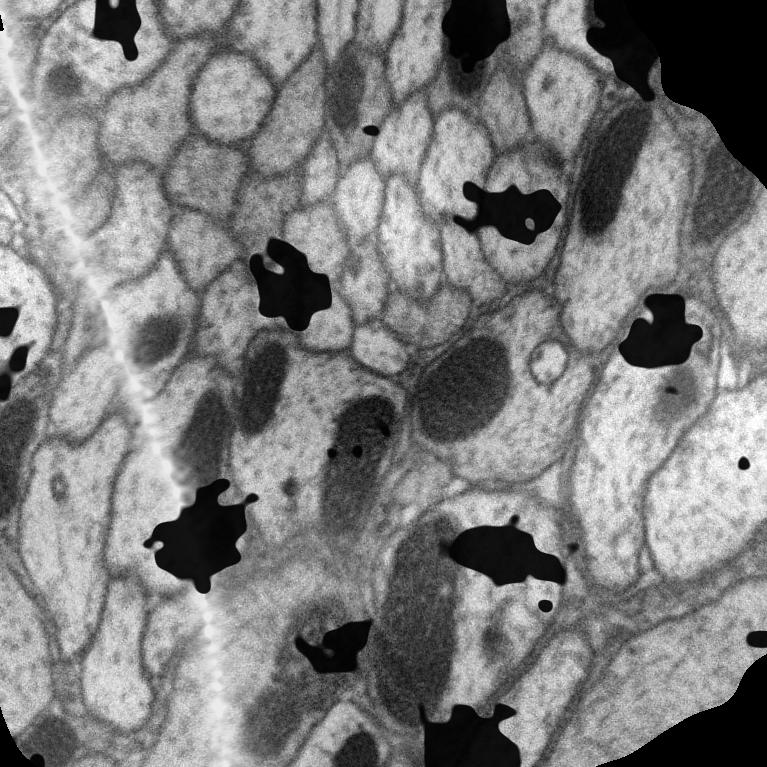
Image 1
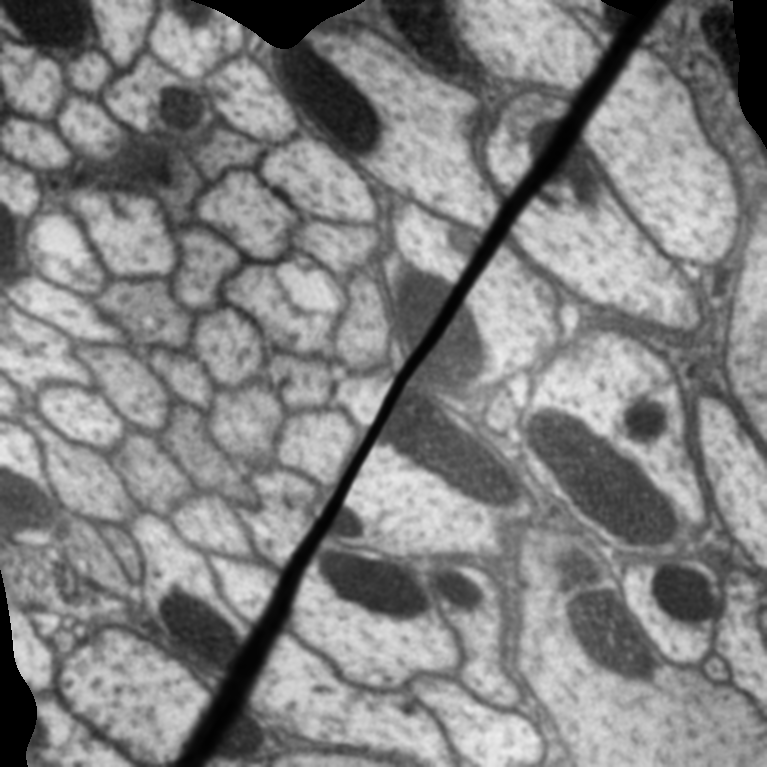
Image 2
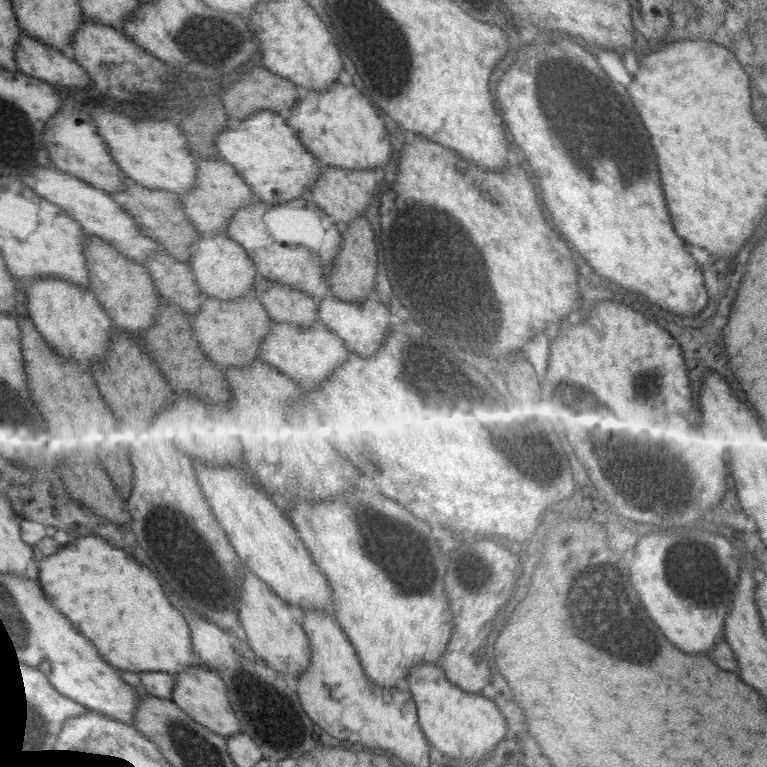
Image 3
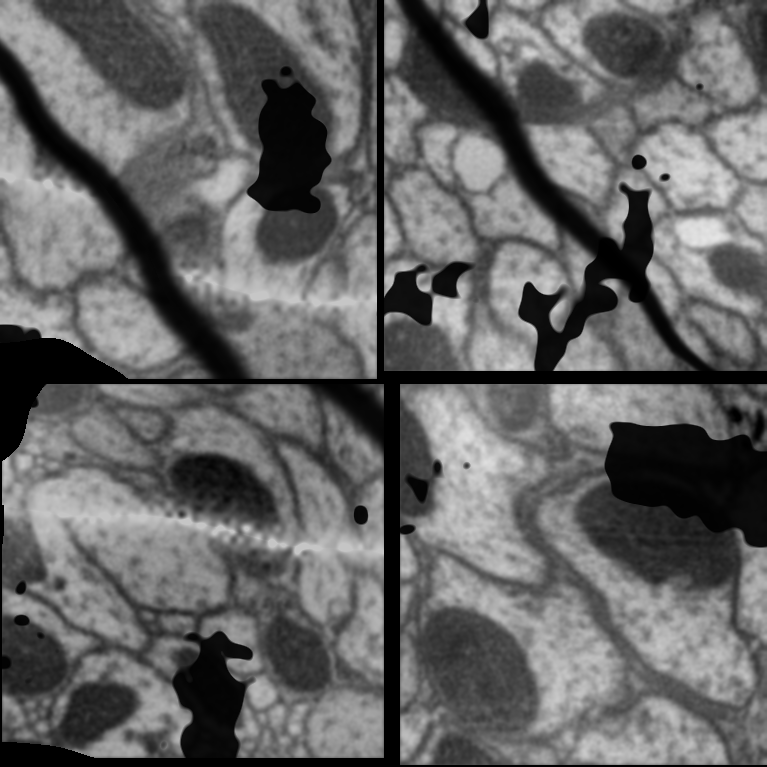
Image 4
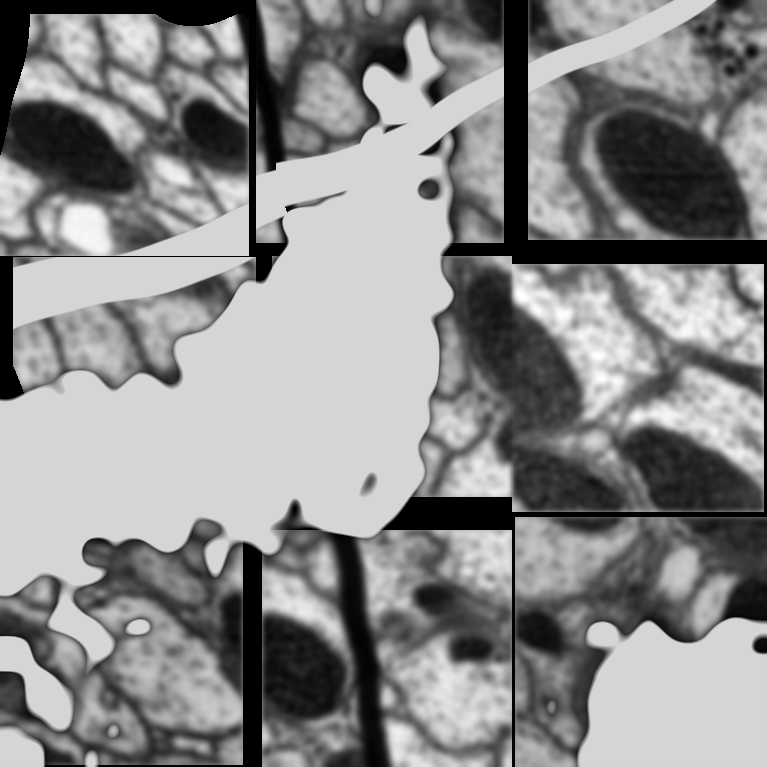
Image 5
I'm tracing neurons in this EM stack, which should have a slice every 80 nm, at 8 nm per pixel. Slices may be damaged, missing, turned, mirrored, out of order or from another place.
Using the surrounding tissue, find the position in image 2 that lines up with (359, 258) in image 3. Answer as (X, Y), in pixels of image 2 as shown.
(377, 331)

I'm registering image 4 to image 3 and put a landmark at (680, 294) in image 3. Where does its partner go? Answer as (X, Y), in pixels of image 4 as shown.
(724, 676)

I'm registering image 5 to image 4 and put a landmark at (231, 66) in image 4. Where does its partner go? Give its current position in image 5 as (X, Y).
(649, 474)

